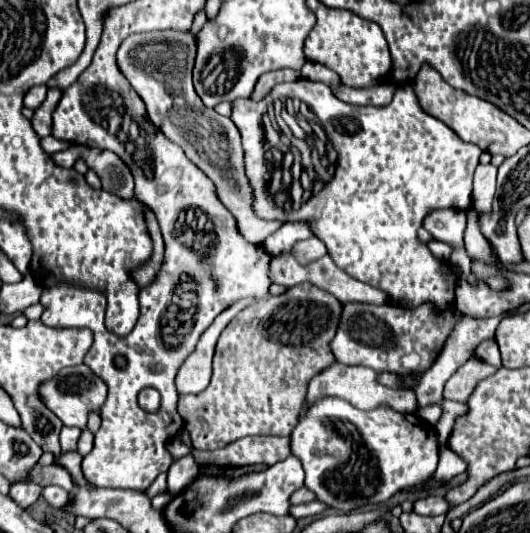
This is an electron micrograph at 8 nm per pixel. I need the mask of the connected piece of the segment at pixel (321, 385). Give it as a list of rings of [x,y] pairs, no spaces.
[[[334,363],[334,367],[328,367],[326,371],[322,371],[322,375],[316,375],[310,381],[306,407],[310,407],[314,401],[328,397],[328,395],[340,397],[358,409],[374,409],[374,407],[378,407],[378,403],[388,403],[388,407],[394,407],[396,411],[402,411],[402,413],[414,413],[414,409],[416,409],[416,397],[410,389],[384,387],[382,383],[378,383],[378,373],[368,367],[348,367],[342,363]]]

